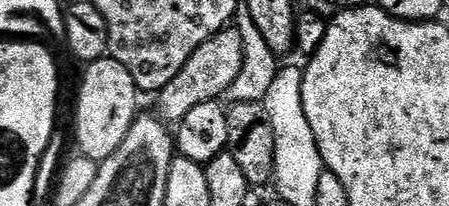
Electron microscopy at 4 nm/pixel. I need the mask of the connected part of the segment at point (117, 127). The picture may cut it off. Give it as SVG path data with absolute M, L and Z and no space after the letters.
M107 55L100 61L89 62L82 77L82 90L78 93L78 145L81 156L102 162L110 158L124 143L135 118L139 116L140 90L130 68Z

